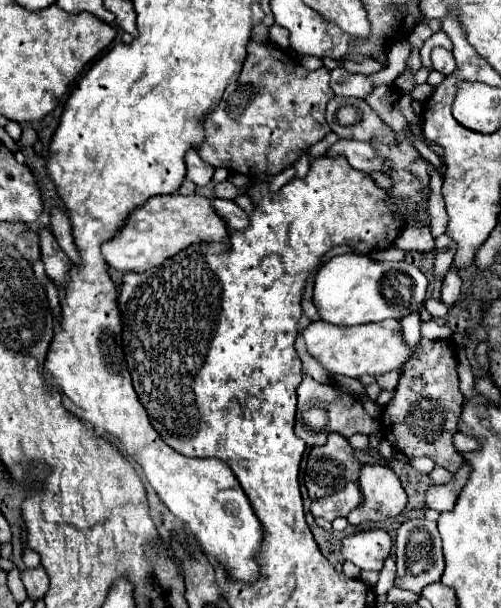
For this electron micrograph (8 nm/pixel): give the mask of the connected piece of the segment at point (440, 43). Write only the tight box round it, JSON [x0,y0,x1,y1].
[421,31,451,61]

